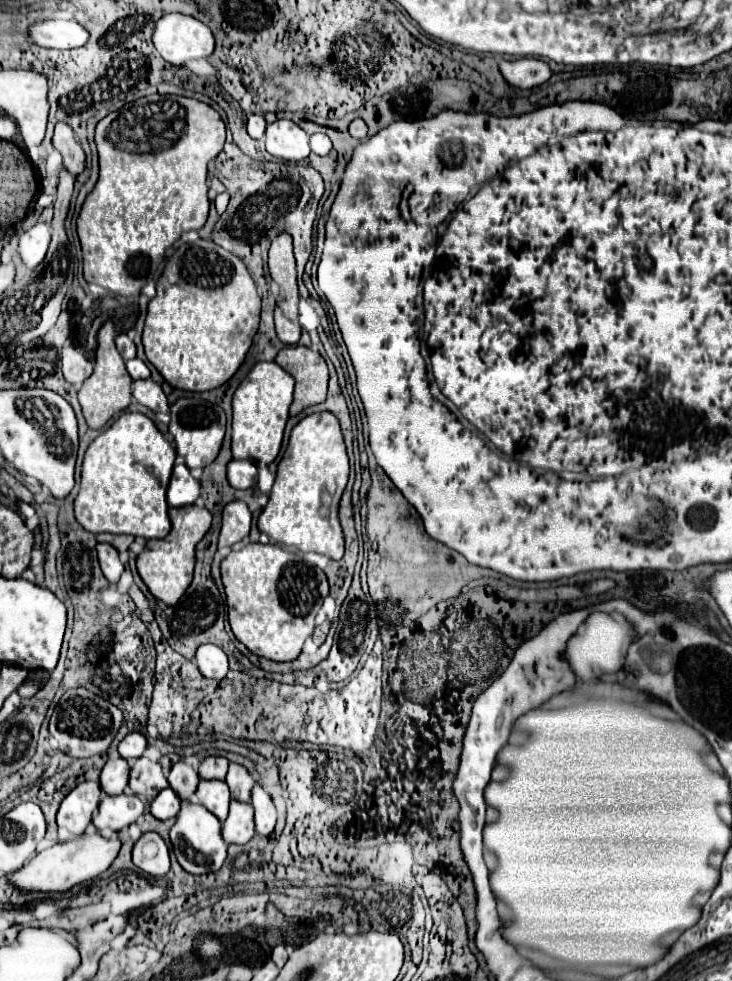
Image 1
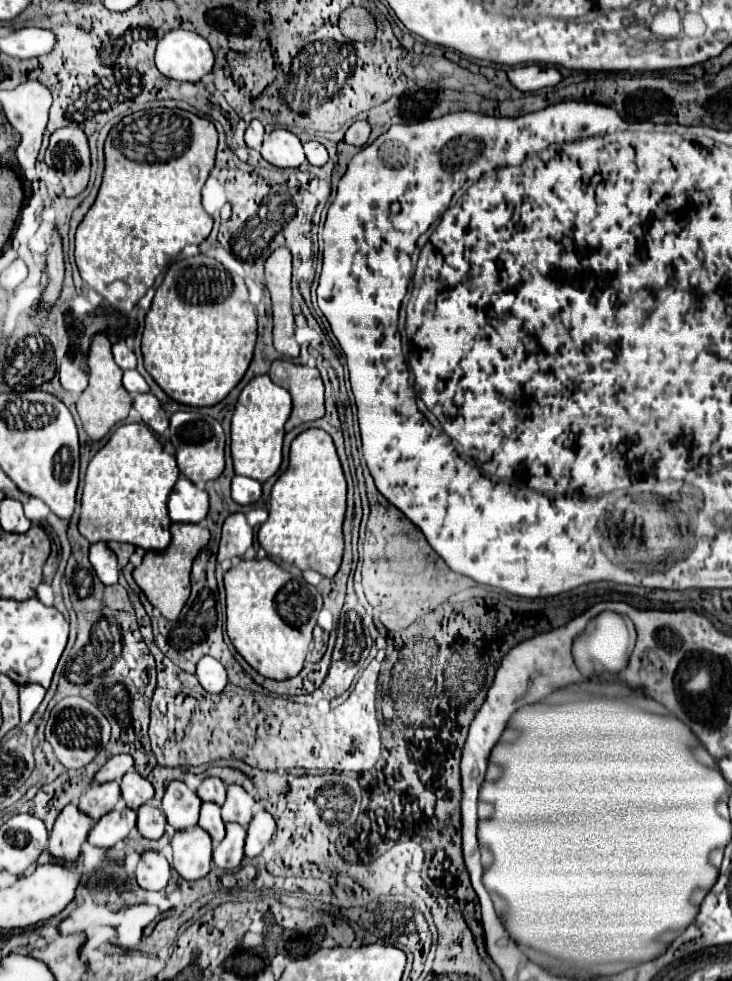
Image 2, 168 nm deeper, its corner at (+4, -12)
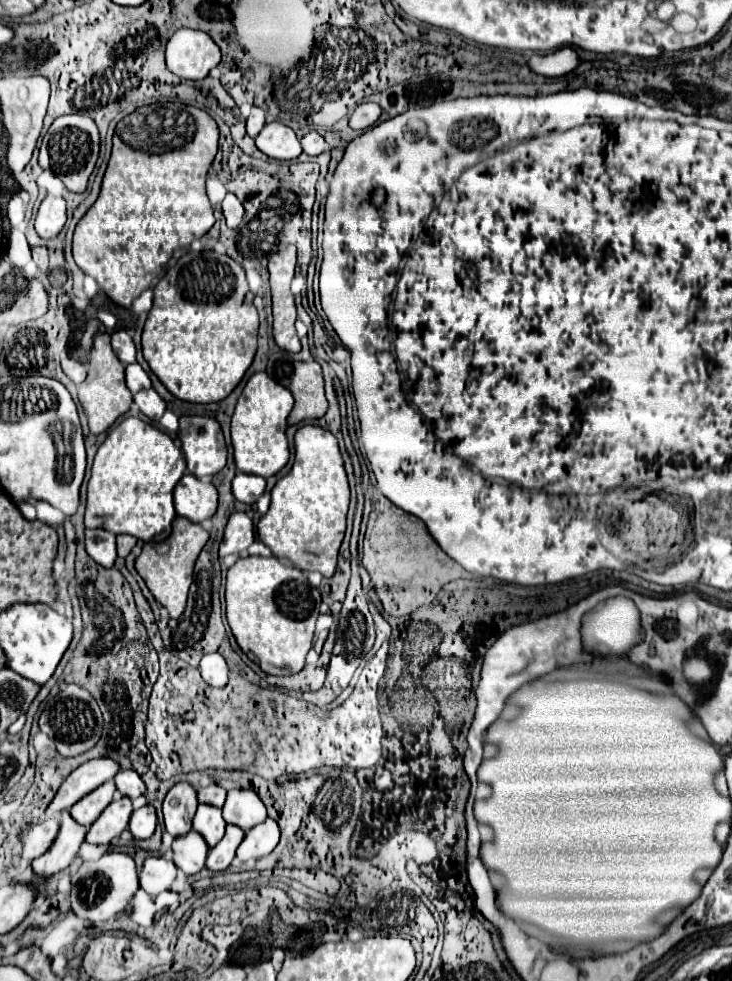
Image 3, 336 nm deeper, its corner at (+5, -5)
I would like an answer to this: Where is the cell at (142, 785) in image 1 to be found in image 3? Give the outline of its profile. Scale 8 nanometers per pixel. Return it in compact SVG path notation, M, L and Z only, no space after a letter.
M119 771L115 775L115 785L117 785L117 791L129 799L135 799L145 793L145 783L135 771Z

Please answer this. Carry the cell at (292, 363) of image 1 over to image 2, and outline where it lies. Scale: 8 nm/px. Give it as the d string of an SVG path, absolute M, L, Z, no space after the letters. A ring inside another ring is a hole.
M276 360L278 366L272 372L276 382L284 382L286 390L292 394L292 414L286 422L286 430L302 422L312 422L324 416L324 384L320 372L310 366ZM280 368L280 372L278 372ZM286 374L286 378L284 378Z

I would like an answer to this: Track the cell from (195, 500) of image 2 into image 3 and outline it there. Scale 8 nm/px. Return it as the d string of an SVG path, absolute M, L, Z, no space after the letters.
M187 473L175 487L175 511L189 521L201 523L211 519L217 511L217 489L213 483L205 483Z

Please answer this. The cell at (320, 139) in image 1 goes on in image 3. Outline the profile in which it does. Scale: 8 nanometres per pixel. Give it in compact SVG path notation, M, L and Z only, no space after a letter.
M315 131L305 135L300 142L303 151L307 155L319 155L319 153L323 153L328 148L326 141L323 141L323 137L317 135Z

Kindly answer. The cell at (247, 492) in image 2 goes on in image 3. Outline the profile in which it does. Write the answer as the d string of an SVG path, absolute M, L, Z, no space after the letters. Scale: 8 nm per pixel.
M237 473L233 479L233 495L241 503L255 503L261 493L265 491L265 479L257 475L247 475L247 473Z

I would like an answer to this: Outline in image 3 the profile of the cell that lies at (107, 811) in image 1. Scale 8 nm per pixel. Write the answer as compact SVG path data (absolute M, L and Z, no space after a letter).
M127 797L115 799L113 805L109 805L109 809L105 809L105 813L101 813L101 817L89 827L87 843L105 845L113 837L119 837L127 829L129 817L131 817L131 799Z

